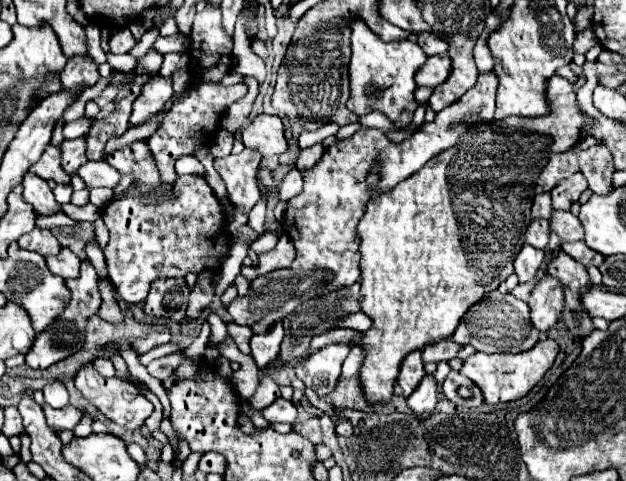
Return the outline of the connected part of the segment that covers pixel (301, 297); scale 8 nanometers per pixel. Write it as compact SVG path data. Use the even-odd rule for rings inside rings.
M480 73L478 83L466 91L458 103L442 109L432 123L424 123L404 143L394 145L384 137L382 131L360 127L352 137L328 145L320 161L312 169L302 171L304 189L300 195L288 201L288 209L282 219L282 231L292 239L296 259L288 269L278 269L254 279L250 283L250 297L236 297L228 307L232 321L236 325L248 325L252 333L268 333L276 321L282 321L300 303L360 281L360 251L354 249L358 247L356 226L364 215L370 197L374 193L394 189L400 181L422 169L430 157L450 149L466 127L492 121L496 89L496 73ZM370 171L380 173L380 181L374 189L366 187L366 177Z

